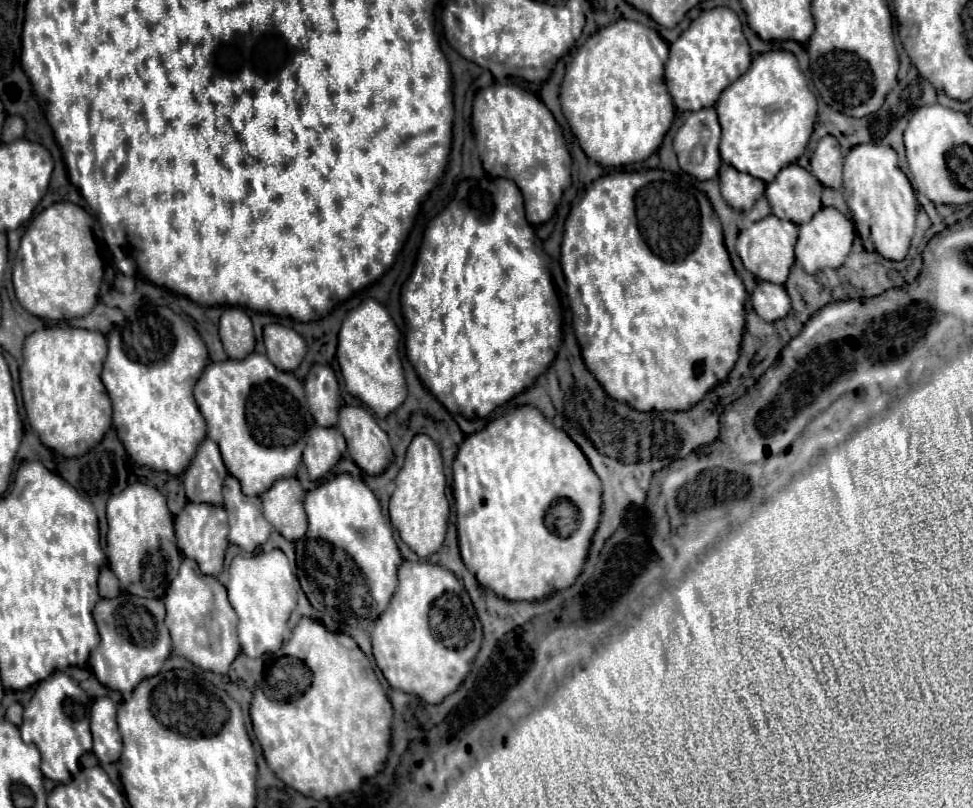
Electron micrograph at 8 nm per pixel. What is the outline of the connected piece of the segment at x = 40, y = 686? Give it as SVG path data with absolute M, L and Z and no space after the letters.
M55 672L49 679L45 679L45 681L41 681L36 685L34 695L31 697L29 705L24 707L23 723L21 723L19 729L21 729L21 737L23 737L23 741L25 741L25 743L35 743L37 749L41 751L41 771L43 771L45 777L49 777L49 779L53 779L53 781L59 781L59 783L69 783L73 777L79 775L79 757L88 751L91 751L93 744L92 735L89 733L89 705L91 705L91 699L87 697L87 693L85 693L85 697L83 697L83 689L77 685L77 681L71 679L71 677L65 673Z

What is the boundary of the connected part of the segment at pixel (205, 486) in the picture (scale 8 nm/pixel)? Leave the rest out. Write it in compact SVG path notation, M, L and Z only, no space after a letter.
M205 439L199 445L189 469L183 473L185 493L191 503L213 503L213 505L223 503L223 493L221 493L223 475L219 483L217 461L221 461L217 443L211 439Z

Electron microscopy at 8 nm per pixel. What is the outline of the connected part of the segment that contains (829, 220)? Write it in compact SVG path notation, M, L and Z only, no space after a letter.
M823 207L821 211L817 211L817 215L813 215L809 223L803 223L799 227L799 241L795 245L797 263L801 263L807 273L817 273L823 269L837 269L843 265L847 253L851 251L853 239L855 239L853 223L837 209Z

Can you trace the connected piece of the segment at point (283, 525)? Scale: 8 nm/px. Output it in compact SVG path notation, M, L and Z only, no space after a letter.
M295 477L279 479L269 491L261 495L265 519L287 539L297 541L305 535L305 491Z

